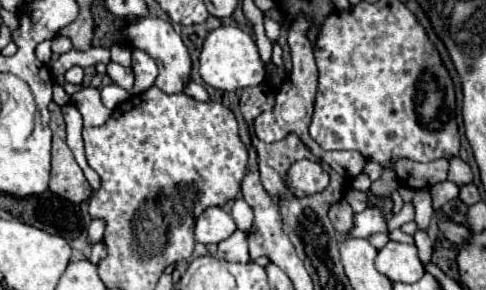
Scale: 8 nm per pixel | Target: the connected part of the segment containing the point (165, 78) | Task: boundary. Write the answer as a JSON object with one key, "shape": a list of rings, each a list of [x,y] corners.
{"shape":[[[144,17],[144,19],[134,19],[130,25],[124,29],[124,37],[138,49],[144,49],[160,67],[160,75],[156,79],[156,87],[168,95],[172,93],[182,93],[186,83],[190,81],[190,71],[192,71],[192,59],[190,51],[184,45],[182,37],[174,31],[174,27],[168,21],[162,21],[158,17]]]}

